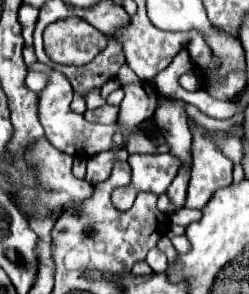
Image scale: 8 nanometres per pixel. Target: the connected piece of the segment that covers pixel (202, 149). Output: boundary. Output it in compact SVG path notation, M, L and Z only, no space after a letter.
M197 127L193 133L193 167L185 207L201 209L201 205L211 199L211 193L231 185L231 173L233 163L215 149L213 141L207 137L207 129Z

